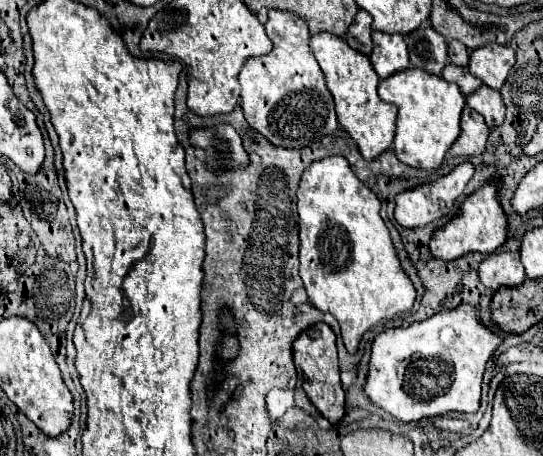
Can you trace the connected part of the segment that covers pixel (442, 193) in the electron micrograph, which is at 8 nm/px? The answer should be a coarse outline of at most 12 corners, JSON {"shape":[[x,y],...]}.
{"shape":[[471,162],[395,196],[403,228],[447,216],[473,178]]}

